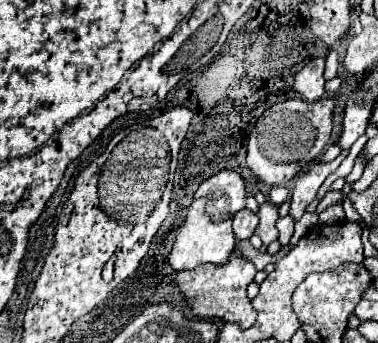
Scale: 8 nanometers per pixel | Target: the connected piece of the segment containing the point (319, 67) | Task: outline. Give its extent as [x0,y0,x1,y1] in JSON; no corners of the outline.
[293,56,325,102]

